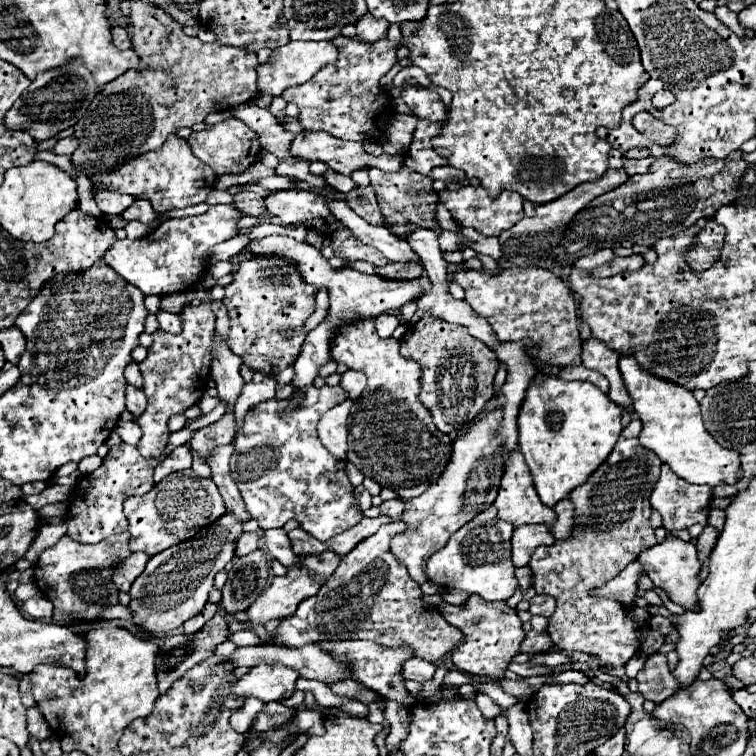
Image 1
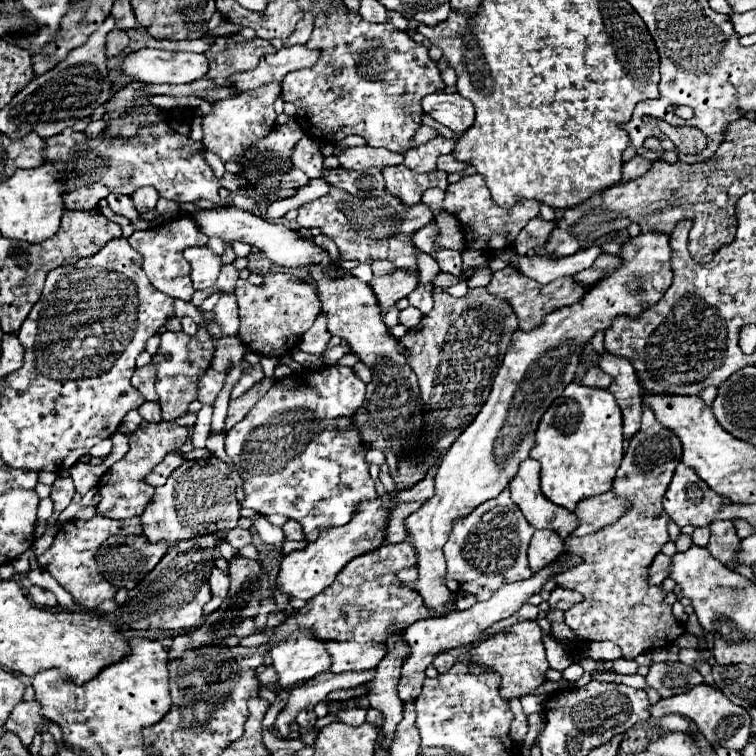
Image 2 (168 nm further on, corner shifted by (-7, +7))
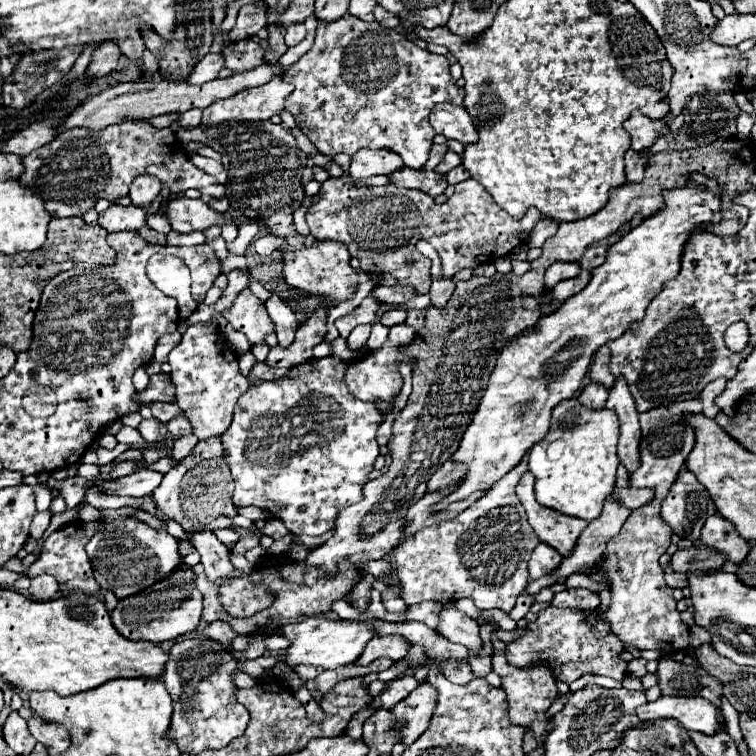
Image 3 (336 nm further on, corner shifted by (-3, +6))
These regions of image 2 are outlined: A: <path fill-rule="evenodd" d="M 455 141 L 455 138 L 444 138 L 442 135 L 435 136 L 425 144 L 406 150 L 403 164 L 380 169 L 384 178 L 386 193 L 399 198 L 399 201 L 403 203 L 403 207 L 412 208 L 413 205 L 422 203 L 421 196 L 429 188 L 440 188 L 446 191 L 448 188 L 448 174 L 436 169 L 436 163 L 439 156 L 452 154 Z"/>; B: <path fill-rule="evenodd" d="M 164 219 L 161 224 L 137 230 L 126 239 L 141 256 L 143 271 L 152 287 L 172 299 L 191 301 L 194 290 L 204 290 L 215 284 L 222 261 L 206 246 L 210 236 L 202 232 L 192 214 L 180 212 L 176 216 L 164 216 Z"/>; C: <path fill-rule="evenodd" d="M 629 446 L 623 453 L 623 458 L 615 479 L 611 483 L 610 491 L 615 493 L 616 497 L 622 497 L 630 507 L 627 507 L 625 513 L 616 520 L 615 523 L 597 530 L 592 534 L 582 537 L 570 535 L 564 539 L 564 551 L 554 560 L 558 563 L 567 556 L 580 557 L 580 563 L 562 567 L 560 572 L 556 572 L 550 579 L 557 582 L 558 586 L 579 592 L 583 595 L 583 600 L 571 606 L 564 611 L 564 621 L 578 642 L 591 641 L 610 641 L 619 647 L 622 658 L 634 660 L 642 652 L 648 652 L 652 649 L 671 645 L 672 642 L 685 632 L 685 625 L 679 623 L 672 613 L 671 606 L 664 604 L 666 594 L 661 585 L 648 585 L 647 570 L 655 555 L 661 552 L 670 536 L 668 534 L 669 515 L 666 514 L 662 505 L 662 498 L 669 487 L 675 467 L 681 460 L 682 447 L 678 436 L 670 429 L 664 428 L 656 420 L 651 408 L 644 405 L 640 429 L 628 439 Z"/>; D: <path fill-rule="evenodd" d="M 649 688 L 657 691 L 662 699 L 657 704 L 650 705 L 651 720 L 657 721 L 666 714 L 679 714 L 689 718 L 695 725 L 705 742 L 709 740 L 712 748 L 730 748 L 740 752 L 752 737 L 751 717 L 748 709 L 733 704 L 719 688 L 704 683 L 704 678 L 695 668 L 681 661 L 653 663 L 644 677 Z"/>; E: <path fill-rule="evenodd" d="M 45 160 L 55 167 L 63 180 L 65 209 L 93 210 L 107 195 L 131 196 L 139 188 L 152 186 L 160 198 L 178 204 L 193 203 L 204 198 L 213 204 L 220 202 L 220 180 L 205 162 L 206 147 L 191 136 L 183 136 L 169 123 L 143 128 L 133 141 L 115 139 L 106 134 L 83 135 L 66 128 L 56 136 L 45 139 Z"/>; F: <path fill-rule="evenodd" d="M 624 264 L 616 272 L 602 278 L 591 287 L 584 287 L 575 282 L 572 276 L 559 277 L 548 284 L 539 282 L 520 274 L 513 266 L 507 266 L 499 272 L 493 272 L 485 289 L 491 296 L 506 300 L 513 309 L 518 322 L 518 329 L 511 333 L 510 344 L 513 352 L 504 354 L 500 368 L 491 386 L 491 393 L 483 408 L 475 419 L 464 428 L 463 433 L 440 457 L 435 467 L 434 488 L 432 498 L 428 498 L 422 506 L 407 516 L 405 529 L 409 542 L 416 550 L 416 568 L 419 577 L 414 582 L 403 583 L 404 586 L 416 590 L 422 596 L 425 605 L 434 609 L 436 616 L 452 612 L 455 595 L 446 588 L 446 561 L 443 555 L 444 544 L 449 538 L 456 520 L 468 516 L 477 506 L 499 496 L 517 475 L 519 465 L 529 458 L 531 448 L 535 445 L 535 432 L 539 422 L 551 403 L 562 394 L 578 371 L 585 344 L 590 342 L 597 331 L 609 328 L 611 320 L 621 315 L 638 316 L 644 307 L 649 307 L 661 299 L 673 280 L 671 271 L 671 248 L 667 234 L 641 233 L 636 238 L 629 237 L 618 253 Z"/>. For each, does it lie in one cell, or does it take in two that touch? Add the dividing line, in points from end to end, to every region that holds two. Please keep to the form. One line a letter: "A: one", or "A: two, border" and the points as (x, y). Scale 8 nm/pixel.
A: two, border (403, 164), (414, 171), (420, 172), (428, 172), (435, 169)
B: two, border (205, 246), (189, 246), (183, 251), (183, 256), (190, 265), (191, 284), (195, 289)
C: one
D: two, border (703, 683), (698, 683), (685, 691), (662, 698)
E: one
F: two, border (587, 288), (574, 303), (551, 311), (534, 328), (528, 331), (518, 329)

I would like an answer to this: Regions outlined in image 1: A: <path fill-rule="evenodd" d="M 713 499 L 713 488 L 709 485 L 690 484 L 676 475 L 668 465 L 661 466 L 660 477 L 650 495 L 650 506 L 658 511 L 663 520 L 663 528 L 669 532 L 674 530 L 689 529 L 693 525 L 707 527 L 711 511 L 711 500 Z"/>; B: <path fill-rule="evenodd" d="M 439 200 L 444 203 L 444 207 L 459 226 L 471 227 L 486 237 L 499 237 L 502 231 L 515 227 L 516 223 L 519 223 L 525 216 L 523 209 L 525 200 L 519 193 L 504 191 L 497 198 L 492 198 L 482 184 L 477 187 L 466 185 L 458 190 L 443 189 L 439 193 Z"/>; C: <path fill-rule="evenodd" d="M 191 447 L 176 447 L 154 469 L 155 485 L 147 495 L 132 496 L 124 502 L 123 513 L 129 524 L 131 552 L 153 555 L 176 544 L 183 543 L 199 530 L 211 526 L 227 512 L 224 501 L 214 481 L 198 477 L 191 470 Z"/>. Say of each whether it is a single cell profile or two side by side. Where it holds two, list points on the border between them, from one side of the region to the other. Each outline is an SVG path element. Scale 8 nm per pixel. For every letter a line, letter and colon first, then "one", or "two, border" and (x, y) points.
A: one
B: one
C: two, border (190, 469), (171, 472), (155, 483)

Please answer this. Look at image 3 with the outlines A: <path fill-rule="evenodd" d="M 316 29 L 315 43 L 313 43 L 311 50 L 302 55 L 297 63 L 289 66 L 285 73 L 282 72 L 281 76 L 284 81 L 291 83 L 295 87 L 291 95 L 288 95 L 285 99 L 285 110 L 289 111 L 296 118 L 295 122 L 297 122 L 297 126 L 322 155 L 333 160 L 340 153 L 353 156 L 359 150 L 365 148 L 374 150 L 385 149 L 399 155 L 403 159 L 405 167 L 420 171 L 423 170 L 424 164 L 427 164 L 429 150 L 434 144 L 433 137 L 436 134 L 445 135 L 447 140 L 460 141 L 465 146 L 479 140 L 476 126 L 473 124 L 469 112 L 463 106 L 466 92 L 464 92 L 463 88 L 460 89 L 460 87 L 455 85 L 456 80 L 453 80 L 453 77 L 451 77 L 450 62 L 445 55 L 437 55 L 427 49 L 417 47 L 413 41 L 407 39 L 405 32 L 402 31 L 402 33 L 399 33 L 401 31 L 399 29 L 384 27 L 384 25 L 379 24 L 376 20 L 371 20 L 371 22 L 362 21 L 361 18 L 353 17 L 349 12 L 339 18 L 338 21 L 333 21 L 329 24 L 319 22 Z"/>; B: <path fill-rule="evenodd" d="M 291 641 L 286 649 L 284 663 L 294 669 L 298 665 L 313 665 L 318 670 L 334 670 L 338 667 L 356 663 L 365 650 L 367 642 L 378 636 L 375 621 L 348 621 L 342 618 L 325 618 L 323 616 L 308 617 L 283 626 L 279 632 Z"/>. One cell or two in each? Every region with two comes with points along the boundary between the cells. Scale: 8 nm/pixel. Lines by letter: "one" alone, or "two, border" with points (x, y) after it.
A: two, border (462, 106), (450, 102), (440, 102), (431, 110), (428, 120), (436, 133)
B: one

